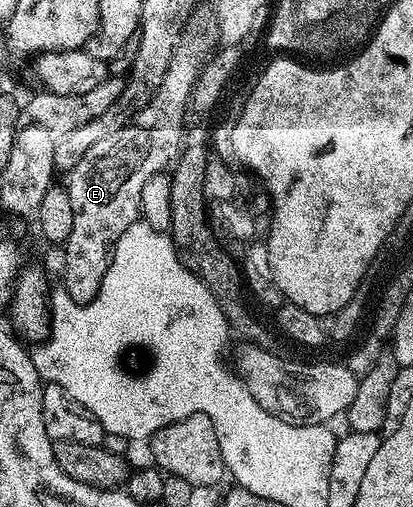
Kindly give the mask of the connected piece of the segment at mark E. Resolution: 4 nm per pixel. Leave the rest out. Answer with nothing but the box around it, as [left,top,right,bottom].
[62,16,219,302]

